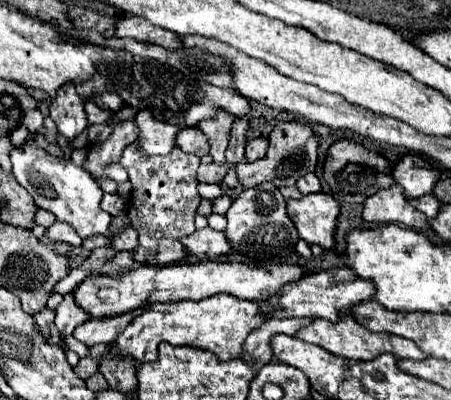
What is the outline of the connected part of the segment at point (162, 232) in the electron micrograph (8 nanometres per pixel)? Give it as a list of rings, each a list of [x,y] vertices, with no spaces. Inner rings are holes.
[[[131,144],[123,150],[119,164],[127,170],[129,180],[133,184],[131,200],[127,202],[127,216],[131,220],[131,226],[139,232],[139,248],[135,250],[135,262],[177,264],[181,258],[187,256],[179,240],[195,232],[193,218],[201,202],[195,178],[199,158],[185,154],[177,146],[167,156],[145,156],[139,154],[135,144]]]

